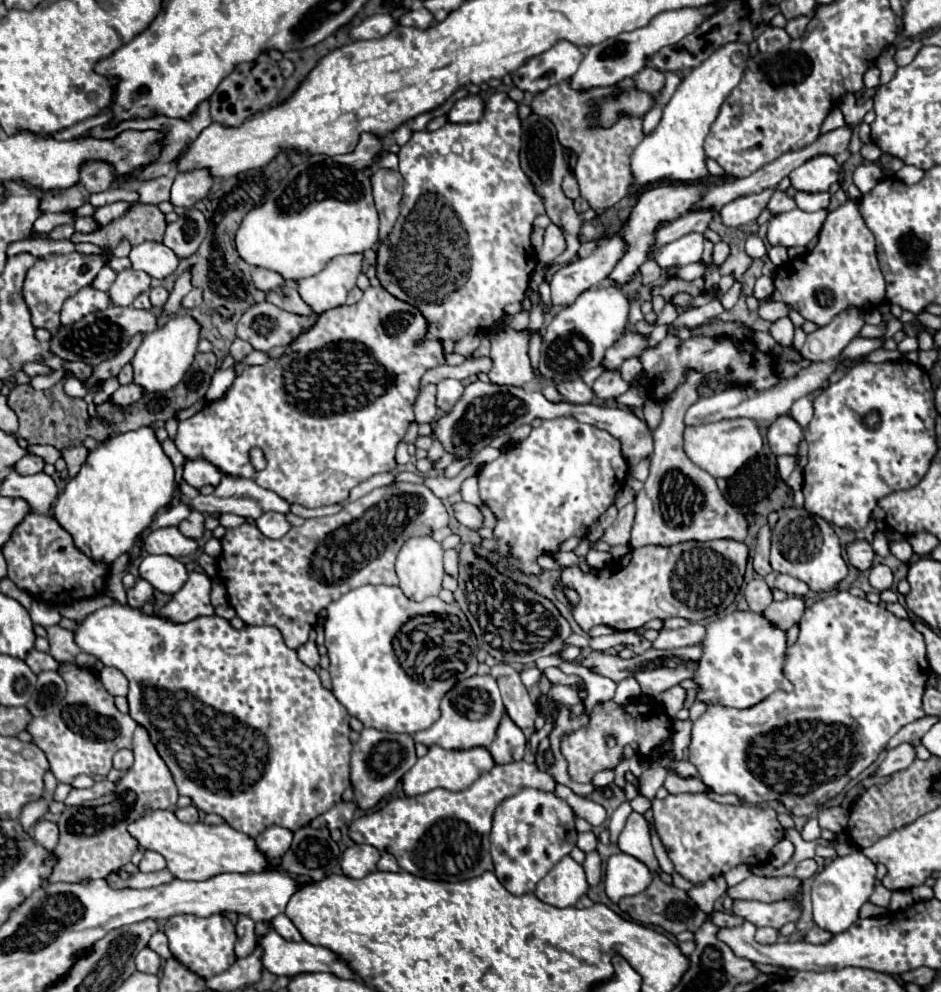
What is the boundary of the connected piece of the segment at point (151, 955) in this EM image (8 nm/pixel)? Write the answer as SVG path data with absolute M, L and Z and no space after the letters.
M144 948L138 956L136 956L136 968L144 974L158 974L162 966L162 960L156 952L152 952L150 948Z

